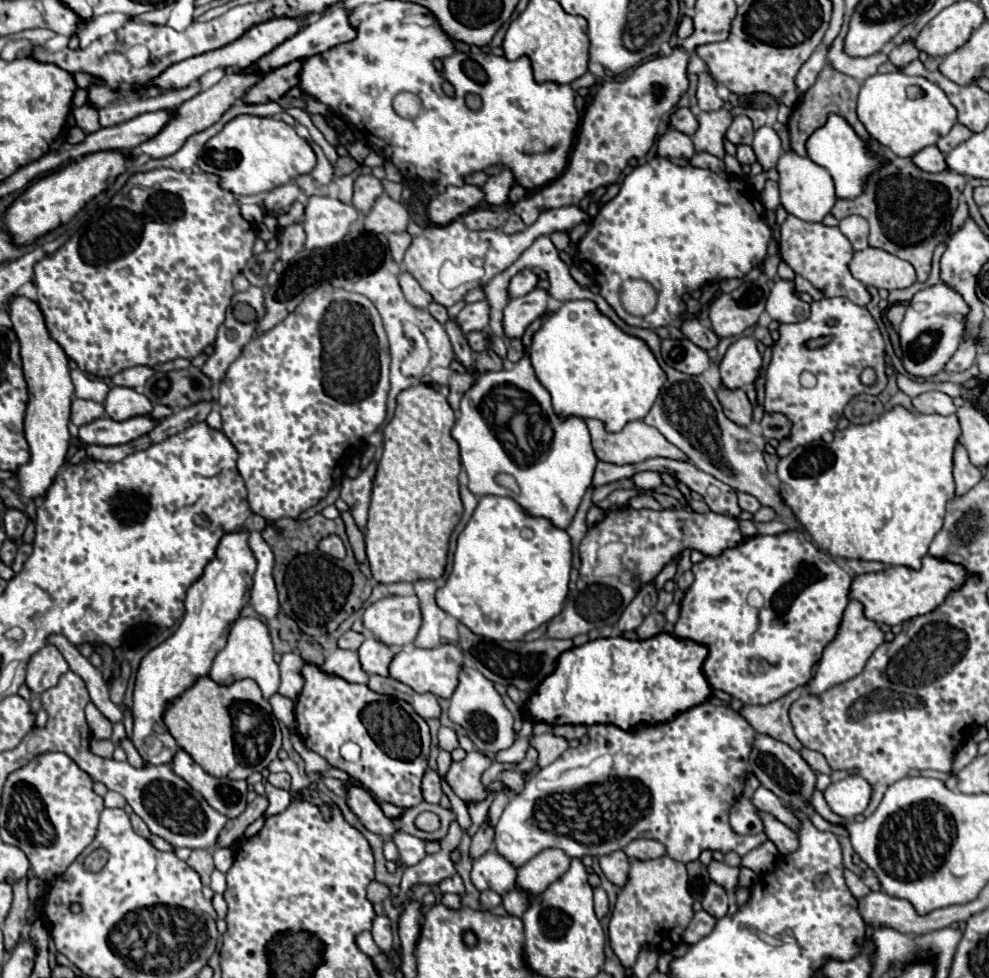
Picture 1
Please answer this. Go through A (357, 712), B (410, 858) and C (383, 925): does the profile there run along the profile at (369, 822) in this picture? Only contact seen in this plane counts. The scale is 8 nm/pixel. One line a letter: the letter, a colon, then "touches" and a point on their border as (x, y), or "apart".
A: touches (370, 792)
B: touches (408, 834)
C: apart

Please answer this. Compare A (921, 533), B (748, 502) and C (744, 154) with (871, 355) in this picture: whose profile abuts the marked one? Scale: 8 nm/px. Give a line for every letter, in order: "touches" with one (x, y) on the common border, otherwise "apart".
A: touches (810, 442)
B: apart
C: apart

